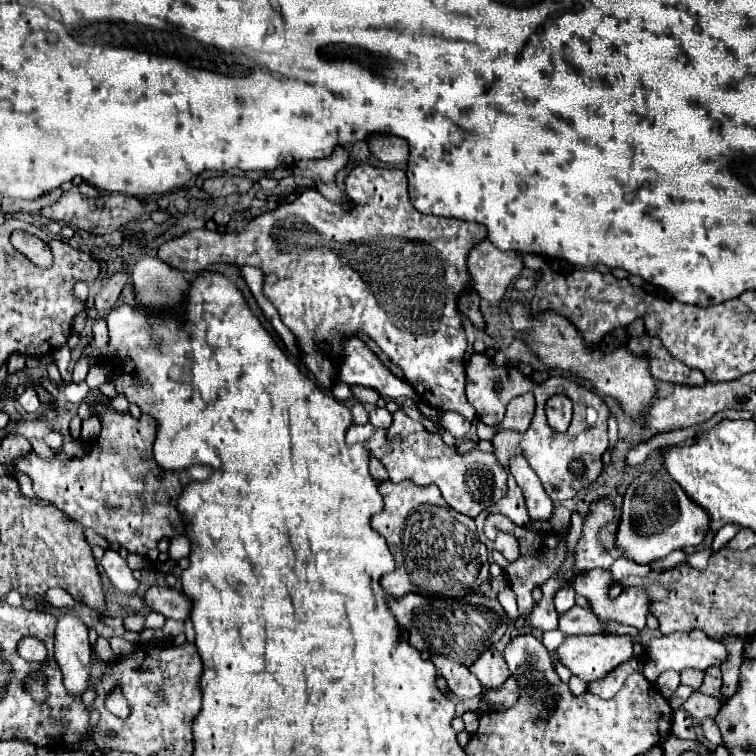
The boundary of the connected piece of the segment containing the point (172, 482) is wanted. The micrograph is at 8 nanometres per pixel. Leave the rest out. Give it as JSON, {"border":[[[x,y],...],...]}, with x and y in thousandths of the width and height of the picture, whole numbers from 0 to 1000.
{"border":[[[136,538],[131,544],[131,554],[136,560],[136,567],[134,567],[134,575],[128,578],[128,583],[123,583],[118,602],[112,602],[107,607],[70,604],[67,610],[62,610],[62,607],[54,607],[46,597],[41,597],[41,599],[22,604],[17,610],[17,618],[41,631],[44,649],[52,660],[70,665],[73,671],[86,676],[94,687],[104,689],[110,697],[126,700],[126,705],[131,705],[134,710],[139,710],[147,718],[157,718],[171,731],[192,734],[197,726],[205,726],[216,710],[226,710],[226,708],[231,710],[231,708],[245,705],[242,687],[231,671],[234,657],[239,655],[239,649],[245,647],[245,642],[250,636],[276,634],[282,628],[282,618],[261,615],[253,623],[239,626],[239,628],[234,628],[234,623],[213,620],[208,615],[208,610],[202,607],[202,583],[205,583],[205,573],[208,573],[208,557],[202,557],[202,552],[197,552],[197,549],[187,549],[187,554],[179,554],[171,544],[157,546],[149,538]]]}

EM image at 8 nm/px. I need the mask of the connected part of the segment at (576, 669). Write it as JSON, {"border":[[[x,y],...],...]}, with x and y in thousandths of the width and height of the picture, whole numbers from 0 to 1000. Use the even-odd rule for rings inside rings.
{"border":[[[763,840],[763,843],[747,843],[745,851],[731,861],[737,874],[753,882],[753,888],[766,896],[774,903],[790,901],[808,890],[816,880],[827,877],[837,869],[837,843],[835,840]]]}

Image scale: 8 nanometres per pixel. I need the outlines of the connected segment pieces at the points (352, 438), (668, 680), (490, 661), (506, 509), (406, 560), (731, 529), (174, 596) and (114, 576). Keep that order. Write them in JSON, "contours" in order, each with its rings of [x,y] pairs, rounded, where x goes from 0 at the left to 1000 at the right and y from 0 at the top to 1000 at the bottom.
{"contours":[[[[485,560],[485,562],[464,562],[462,570],[459,570],[459,575],[456,575],[456,583],[459,583],[462,589],[483,586],[483,583],[491,578],[493,570],[496,570],[496,565],[493,565],[491,560]]],[[[880,888],[880,890],[874,890],[874,896],[866,901],[866,906],[869,906],[869,911],[872,911],[872,917],[877,919],[877,922],[888,922],[890,919],[890,914],[898,909],[898,890],[890,890],[890,888]]],[[[655,858],[636,864],[623,888],[631,893],[642,911],[660,911],[676,896],[665,866],[660,866]]],[[[673,631],[671,655],[657,668],[652,668],[649,676],[671,681],[681,694],[697,694],[697,689],[702,689],[697,671],[694,671],[694,657],[692,657],[692,652],[679,631]]],[[[507,636],[501,639],[501,652],[507,657],[507,676],[491,684],[491,697],[504,705],[515,726],[522,737],[522,755],[509,758],[504,763],[504,776],[517,790],[533,790],[536,784],[557,784],[557,787],[586,787],[591,792],[610,792],[626,782],[634,782],[634,774],[647,766],[647,737],[642,718],[634,716],[628,689],[604,679],[602,673],[594,673],[589,668],[589,660],[583,657],[583,649],[575,642],[546,642],[546,636]]],[[[959,694],[956,700],[951,700],[948,702],[948,708],[943,710],[943,729],[951,729],[951,726],[956,726],[970,710],[972,710],[972,705],[978,702],[978,697],[975,694]]],[[[205,774],[205,776],[194,779],[192,792],[202,803],[202,808],[218,813],[221,819],[245,821],[250,816],[250,790],[245,790],[234,779],[226,779],[221,774],[216,774],[216,776]]],[[[149,726],[139,729],[139,734],[134,739],[134,750],[144,761],[152,779],[157,779],[160,784],[179,784],[181,782],[184,769],[176,763],[176,755],[171,753],[168,742],[163,737],[157,737],[155,729],[149,729]]]]}

